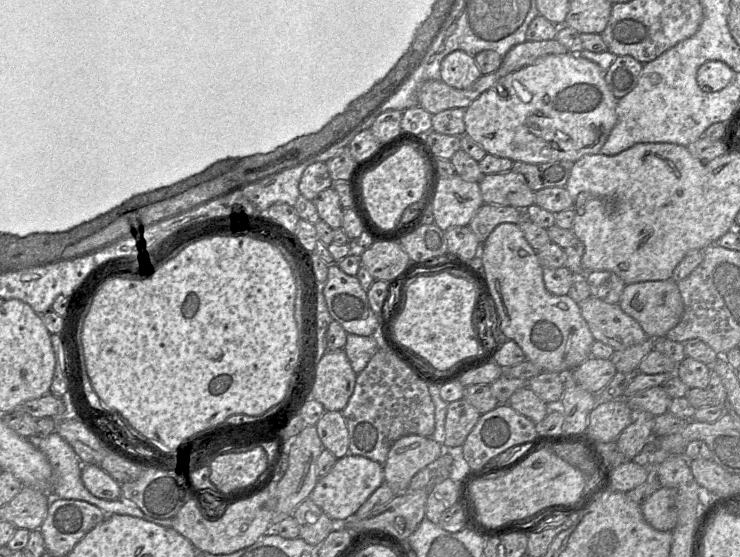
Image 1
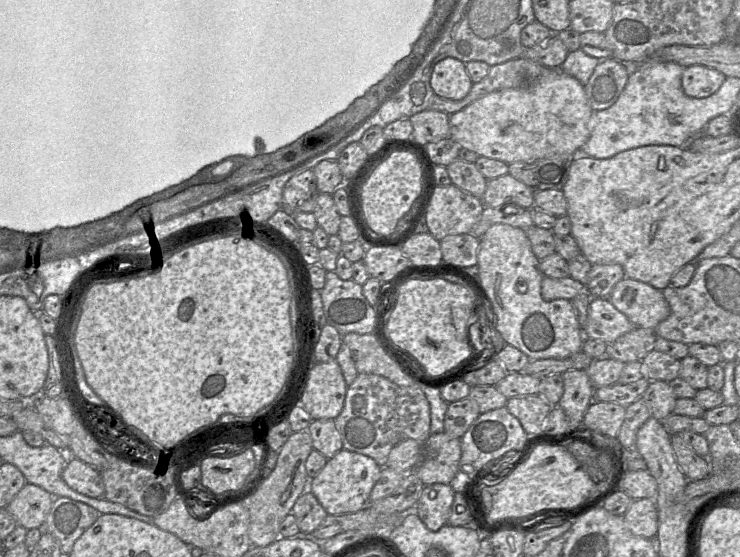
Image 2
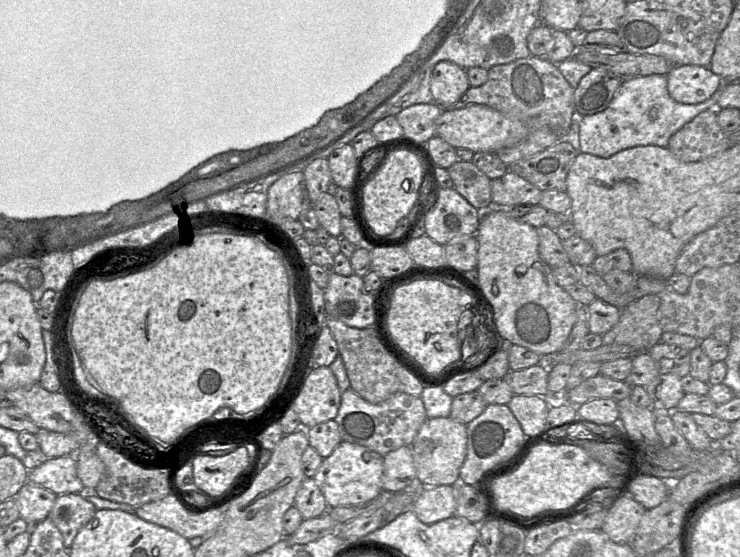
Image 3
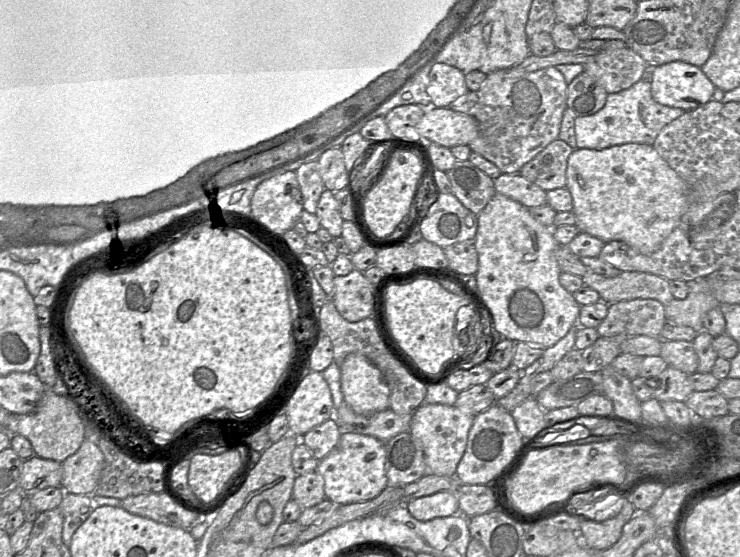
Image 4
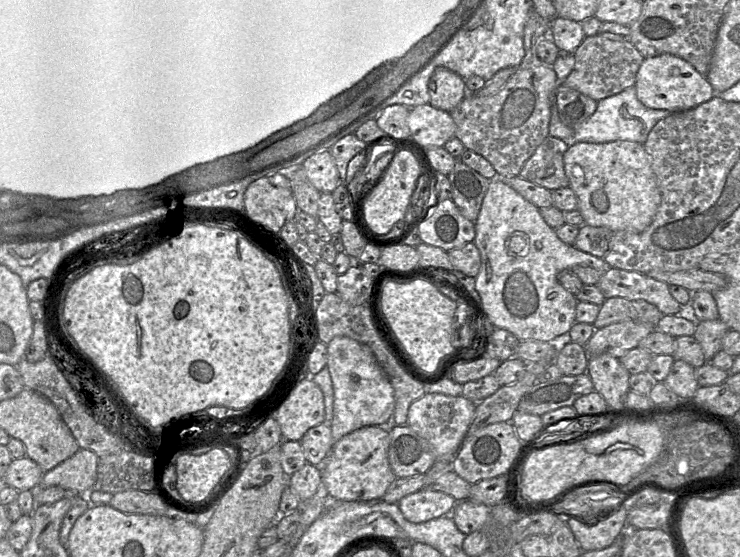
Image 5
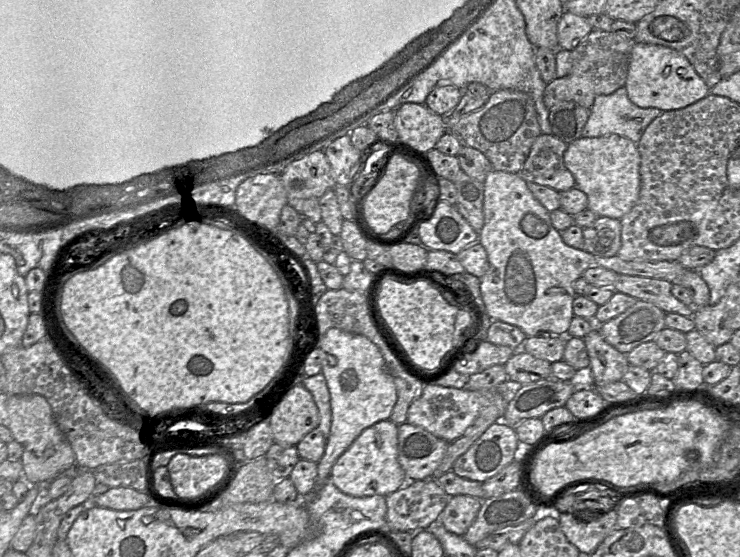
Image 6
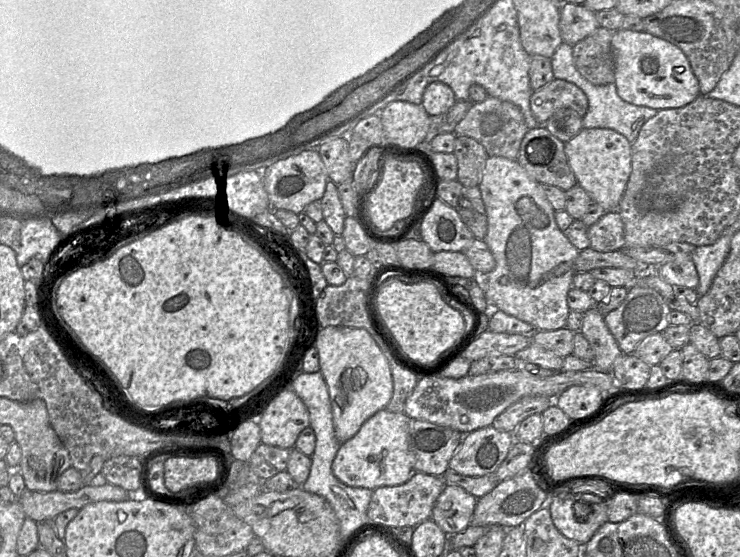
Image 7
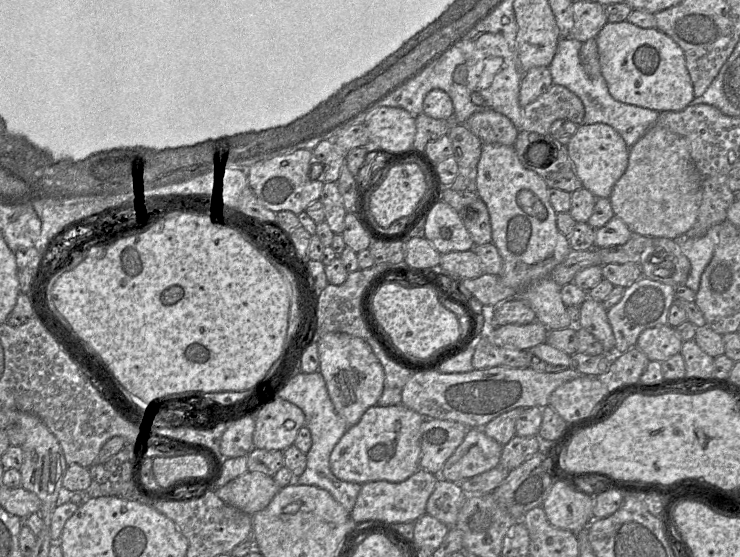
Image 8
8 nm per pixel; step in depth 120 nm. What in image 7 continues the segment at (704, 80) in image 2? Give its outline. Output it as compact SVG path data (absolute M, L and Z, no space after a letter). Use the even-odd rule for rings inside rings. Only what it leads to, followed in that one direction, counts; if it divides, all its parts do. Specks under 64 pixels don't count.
M618 29L611 39L616 90L622 100L656 110L684 107L700 95L686 55L674 44L645 31Z

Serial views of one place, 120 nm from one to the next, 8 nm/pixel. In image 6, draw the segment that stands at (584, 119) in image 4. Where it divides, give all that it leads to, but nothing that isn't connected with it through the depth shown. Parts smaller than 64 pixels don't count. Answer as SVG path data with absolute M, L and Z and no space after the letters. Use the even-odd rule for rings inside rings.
M623 87L608 95L598 95L589 109L582 137L617 134L638 144L648 125L664 111L640 108L632 103Z

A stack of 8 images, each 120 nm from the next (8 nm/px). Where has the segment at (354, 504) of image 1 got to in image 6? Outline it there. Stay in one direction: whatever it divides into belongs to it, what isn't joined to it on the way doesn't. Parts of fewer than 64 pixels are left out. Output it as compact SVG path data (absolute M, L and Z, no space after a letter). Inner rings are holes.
M387 419L363 430L333 465L331 481L353 497L387 496L403 487L408 480L398 461L398 425Z

